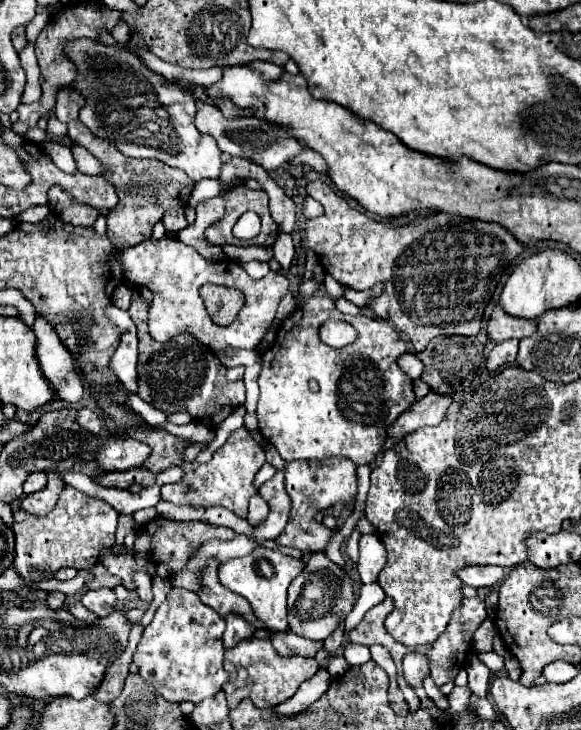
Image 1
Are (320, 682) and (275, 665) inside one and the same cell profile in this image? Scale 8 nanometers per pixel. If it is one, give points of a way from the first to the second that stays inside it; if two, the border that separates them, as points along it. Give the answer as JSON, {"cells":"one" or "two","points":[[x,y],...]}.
{"cells":"two","points":[[275,707],[292,698],[300,685],[312,678],[320,667]]}

